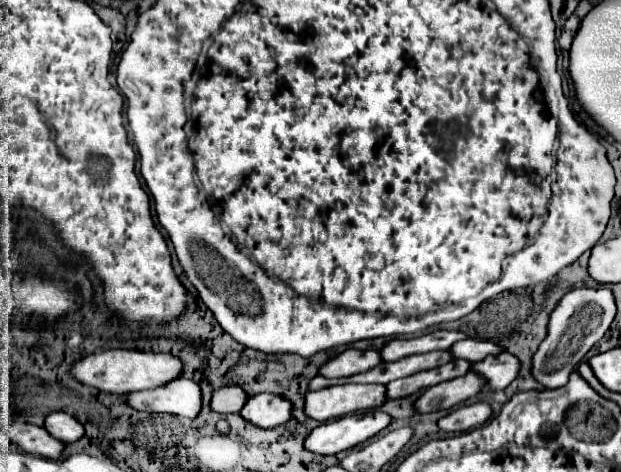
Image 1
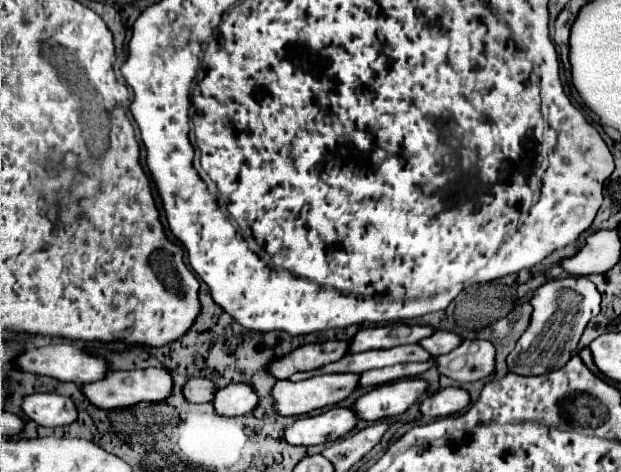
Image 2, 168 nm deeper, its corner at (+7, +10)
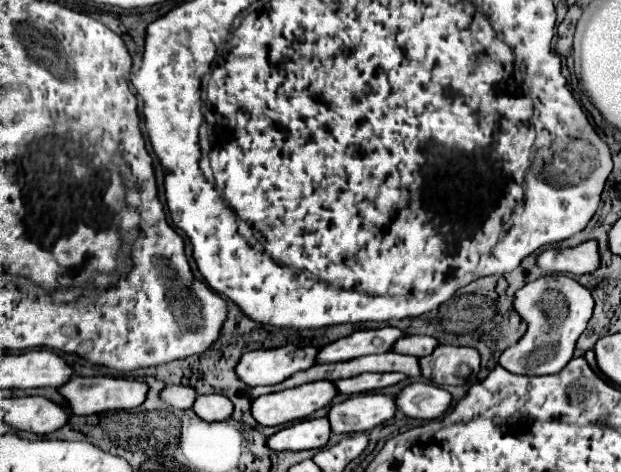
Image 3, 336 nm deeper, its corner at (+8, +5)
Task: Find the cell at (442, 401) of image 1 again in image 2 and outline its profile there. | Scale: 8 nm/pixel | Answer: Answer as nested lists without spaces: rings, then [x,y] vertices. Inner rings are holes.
[[[403,378],[385,386],[379,386],[357,400],[353,410],[361,420],[381,420],[387,416],[403,414],[429,390],[429,382],[423,378]]]

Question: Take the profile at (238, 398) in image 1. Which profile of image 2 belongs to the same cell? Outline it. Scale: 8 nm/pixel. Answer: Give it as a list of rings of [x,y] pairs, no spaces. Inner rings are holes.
[[[191,378],[185,388],[185,398],[193,404],[201,404],[201,402],[211,402],[215,392],[217,392],[217,386],[215,382],[211,382],[209,378]]]

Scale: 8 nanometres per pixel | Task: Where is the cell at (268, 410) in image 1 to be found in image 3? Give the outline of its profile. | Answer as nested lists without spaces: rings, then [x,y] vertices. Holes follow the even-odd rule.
[[[198,395],[192,411],[202,421],[224,421],[232,415],[232,403],[224,395]]]

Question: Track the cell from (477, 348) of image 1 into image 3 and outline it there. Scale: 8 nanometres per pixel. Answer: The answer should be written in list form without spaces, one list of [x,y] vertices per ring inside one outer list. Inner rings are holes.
[[[406,335],[400,341],[396,341],[396,345],[392,347],[392,351],[400,353],[400,355],[424,357],[424,355],[432,353],[432,349],[436,345],[438,345],[438,341],[434,337],[428,337],[428,335]]]

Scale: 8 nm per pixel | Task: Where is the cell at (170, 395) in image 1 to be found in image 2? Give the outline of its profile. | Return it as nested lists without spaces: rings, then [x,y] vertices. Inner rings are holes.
[[[145,368],[145,370],[131,370],[131,372],[111,370],[105,376],[105,380],[83,386],[83,394],[99,408],[125,408],[137,402],[159,402],[165,400],[169,392],[173,392],[173,376],[167,368]]]

